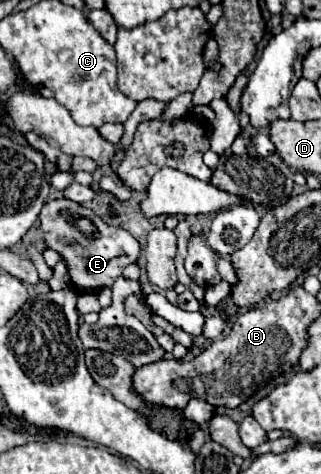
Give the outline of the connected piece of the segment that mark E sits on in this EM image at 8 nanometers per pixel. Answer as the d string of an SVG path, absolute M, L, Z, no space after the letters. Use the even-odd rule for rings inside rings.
M64 197L46 203L44 209L42 209L42 213L40 213L40 221L42 221L46 245L48 245L50 249L54 249L54 251L66 261L68 275L70 275L74 287L78 287L78 289L88 291L88 289L110 287L110 285L116 281L116 277L120 277L122 269L128 267L130 263L136 263L136 259L138 259L140 245L138 245L138 241L136 241L128 231L104 223L104 221L102 221L98 215L94 215L90 209L84 209L84 207L76 205L74 201L64 199ZM62 211L76 213L76 217L88 217L88 219L96 225L98 237L96 237L96 239L88 239L88 237L82 237L82 235L80 235L80 237L76 239L76 227L62 215Z

